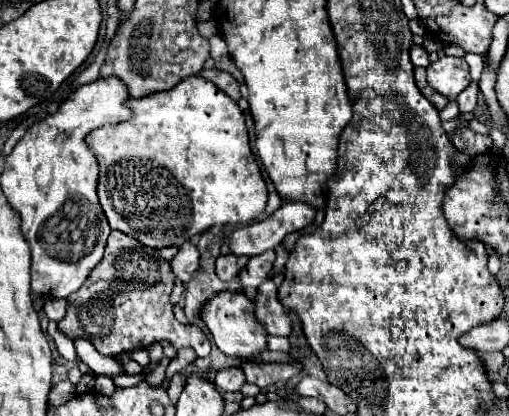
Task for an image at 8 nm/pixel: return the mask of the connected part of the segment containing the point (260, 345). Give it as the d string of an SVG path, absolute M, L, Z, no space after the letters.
M219 292L213 298L209 298L201 306L201 318L207 324L217 348L223 354L239 356L243 360L263 352L267 348L267 332L261 324L257 324L255 318L255 304L249 300L243 292Z

